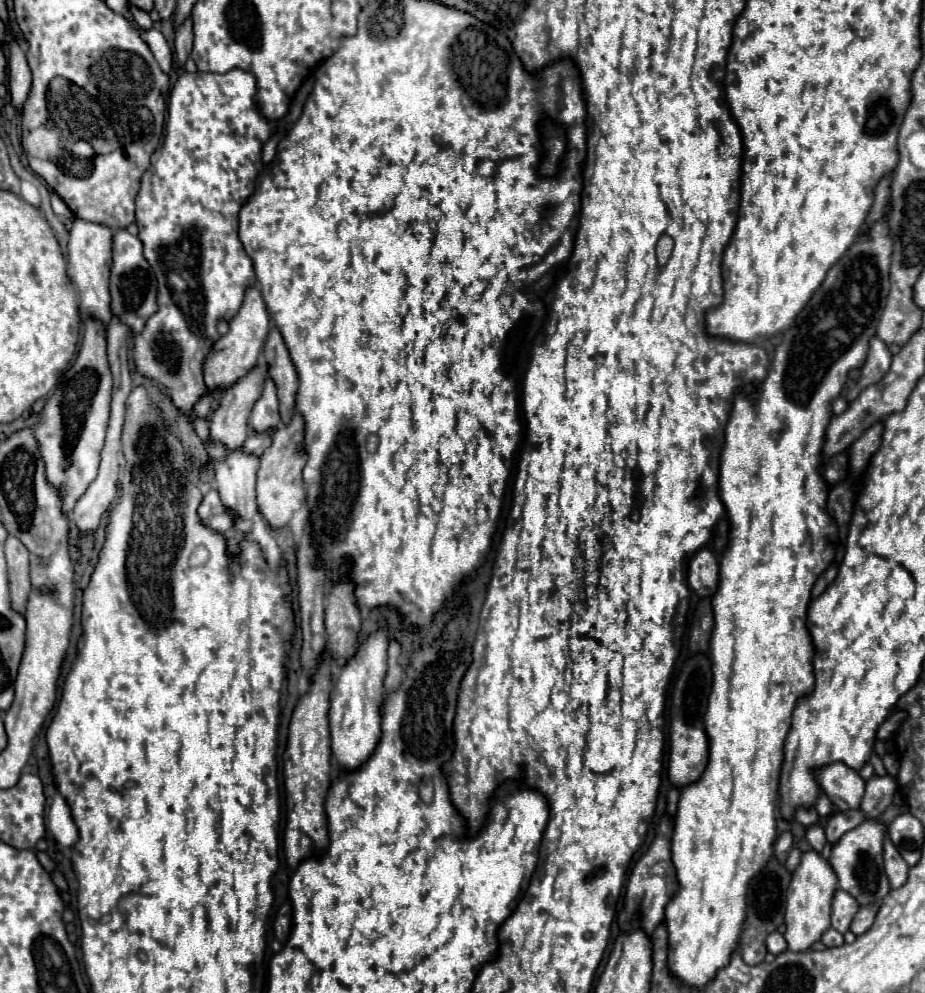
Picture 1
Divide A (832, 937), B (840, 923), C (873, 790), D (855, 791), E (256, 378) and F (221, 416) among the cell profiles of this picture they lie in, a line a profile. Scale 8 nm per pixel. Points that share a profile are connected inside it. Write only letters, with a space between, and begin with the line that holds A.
A
B
C
D
E F

